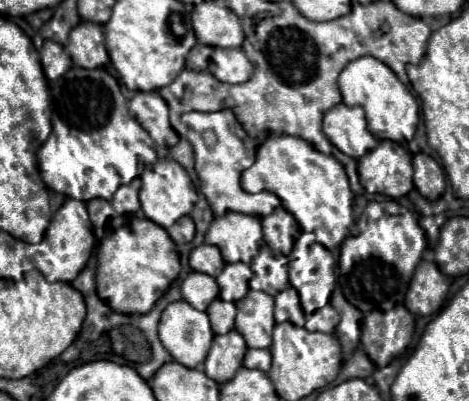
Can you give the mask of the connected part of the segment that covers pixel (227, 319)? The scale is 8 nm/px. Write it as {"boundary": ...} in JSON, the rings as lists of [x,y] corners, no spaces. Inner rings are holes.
{"boundary":[[[215,299],[209,309],[207,309],[207,315],[209,315],[209,321],[211,321],[211,327],[213,327],[213,333],[215,335],[225,335],[233,329],[235,325],[235,305],[233,303],[227,303],[227,301],[221,301],[221,299]]]}

